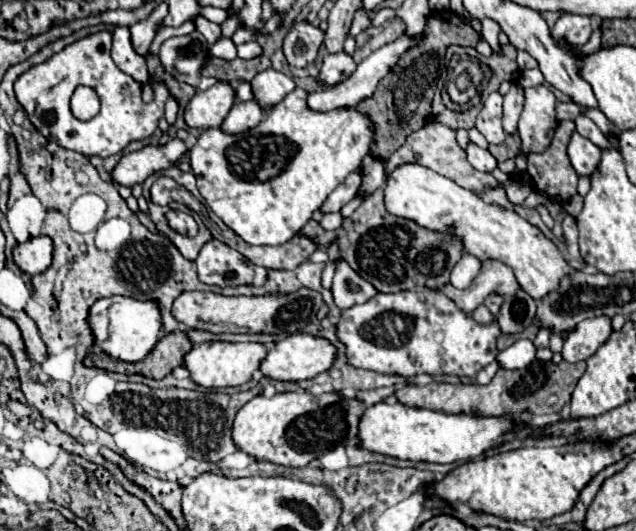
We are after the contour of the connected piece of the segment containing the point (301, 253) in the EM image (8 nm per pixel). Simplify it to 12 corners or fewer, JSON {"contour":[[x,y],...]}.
{"contour":[[232,230],[212,236],[252,264],[294,270],[316,244],[302,236],[284,246],[252,246]]}

